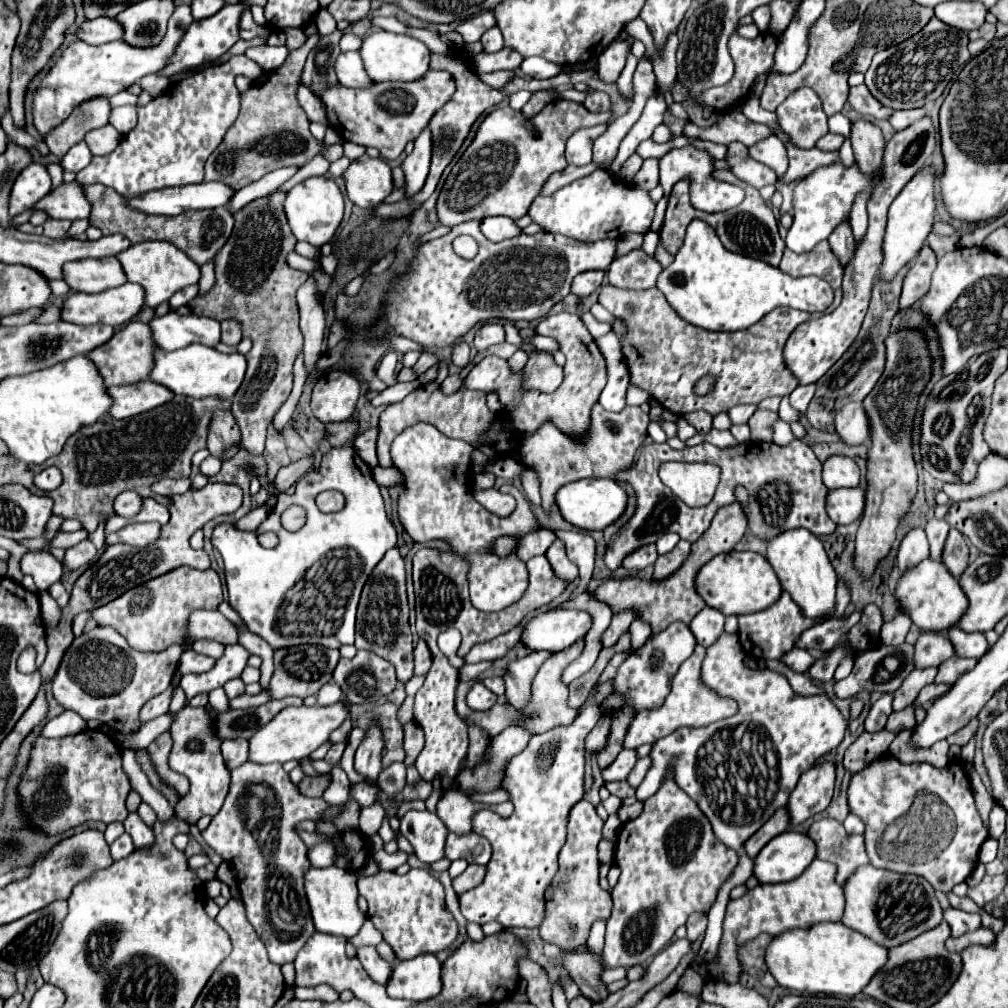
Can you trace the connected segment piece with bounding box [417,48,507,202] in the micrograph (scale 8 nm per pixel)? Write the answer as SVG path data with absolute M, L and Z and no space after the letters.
M453 48L449 54L431 54L431 64L429 64L431 70L447 70L451 72L455 84L457 84L457 90L455 94L451 96L451 100L445 104L445 108L439 108L435 114L433 114L433 120L429 122L429 130L431 130L431 136L433 136L433 152L431 152L431 170L429 170L429 176L427 176L427 182L423 186L423 190L419 192L419 200L427 200L437 184L439 184L439 178L443 174L443 170L451 164L453 156L459 152L461 144L465 142L467 134L471 132L471 126L475 124L475 120L485 112L489 110L491 106L497 106L499 102L503 102L507 98L505 92L501 90L495 90L491 86L487 86L485 82L481 82L481 78L477 76L475 68L473 68L473 62L471 62L471 56L465 52L465 48Z

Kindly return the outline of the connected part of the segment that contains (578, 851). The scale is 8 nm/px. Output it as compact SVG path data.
M581 800L569 814L569 836L559 852L559 870L553 878L553 904L565 908L565 916L545 916L539 928L539 936L545 942L557 944L561 950L575 950L587 944L589 930L595 920L609 920L611 916L611 894L599 886L599 858L597 844L601 840L603 820L595 812L589 800Z

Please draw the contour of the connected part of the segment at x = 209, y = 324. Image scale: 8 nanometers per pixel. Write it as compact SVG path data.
M167 312L149 320L153 332L153 342L163 350L179 350L189 344L215 346L221 338L221 326L217 320L205 316L181 316L177 312Z

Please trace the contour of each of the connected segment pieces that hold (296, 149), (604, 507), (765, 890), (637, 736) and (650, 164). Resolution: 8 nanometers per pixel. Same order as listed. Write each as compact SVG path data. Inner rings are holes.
M311 36L301 48L289 52L283 66L269 72L267 80L255 80L253 88L241 94L241 112L235 124L207 160L207 182L223 182L233 190L241 190L245 184L251 184L253 180L273 172L273 152L277 152L277 158L285 166L303 166L309 158L325 154L328 147L313 138L309 132L309 120L295 98L305 58L317 40L319 36Z
M585 478L585 480L577 480L561 486L555 494L555 502L561 510L561 516L569 524L583 530L603 530L623 514L627 504L627 494L611 478Z
M813 860L809 868L791 882L781 884L763 884L745 892L741 898L731 900L727 904L727 914L723 922L723 938L719 946L719 960L715 964L707 964L713 976L723 976L729 984L739 980L739 960L737 946L759 936L761 932L769 936L777 936L791 928L809 928L817 922L839 922L843 916L845 896L843 888L835 882L835 866L823 860Z
M697 644L691 658L687 658L679 672L673 678L671 684L671 694L667 696L665 704L657 710L641 710L637 714L637 718L631 722L627 736L625 736L625 748L639 748L641 744L653 744L659 738L667 736L669 732L677 730L679 726L707 726L711 722L729 718L737 712L737 702L733 698L721 698L717 696L713 690L705 688L699 680L699 672L701 672L701 662L703 662L706 654L706 648Z
M645 160L641 170L633 178L635 188L653 190L659 184L659 162L657 160Z

